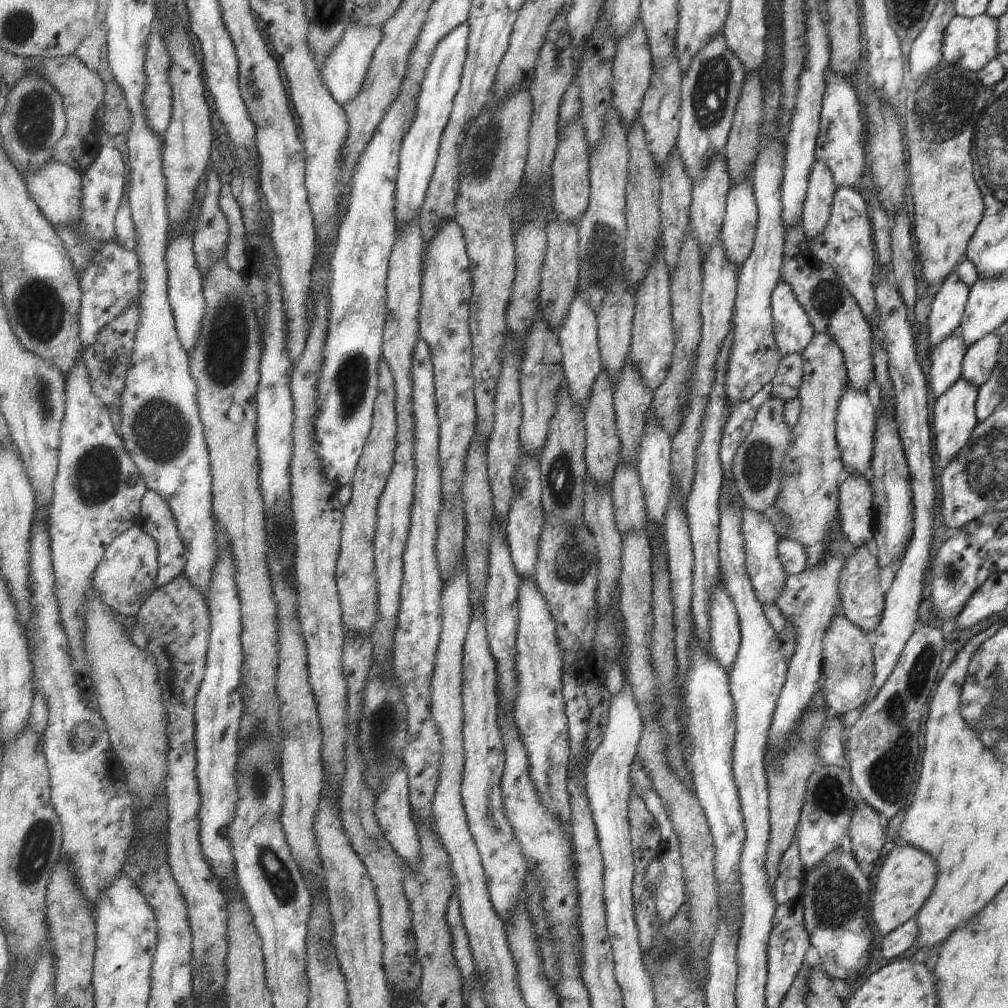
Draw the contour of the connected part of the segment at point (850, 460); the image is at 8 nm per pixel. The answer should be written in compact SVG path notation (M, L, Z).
M848 385L840 395L834 419L834 438L840 453L843 469L849 473L868 475L871 459L872 433L876 420L876 408L870 404L867 393Z

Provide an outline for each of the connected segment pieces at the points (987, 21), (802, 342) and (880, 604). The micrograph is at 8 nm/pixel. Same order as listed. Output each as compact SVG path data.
M987 14L967 18L953 15L949 24L943 30L941 43L941 60L945 64L959 66L973 73L983 68L987 62L997 55L997 22L995 18L989 18Z
M779 281L770 295L770 316L772 319L772 336L781 356L801 353L813 338L809 320L801 306L797 303L791 286Z
M867 544L860 545L849 550L843 560L836 581L841 614L867 634L871 634L877 627L884 608L884 595L879 587L878 568L871 547Z

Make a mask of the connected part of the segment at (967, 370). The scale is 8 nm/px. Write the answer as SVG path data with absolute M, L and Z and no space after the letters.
M994 331L966 348L960 363L960 378L964 382L978 390L989 379L996 368L1000 340Z

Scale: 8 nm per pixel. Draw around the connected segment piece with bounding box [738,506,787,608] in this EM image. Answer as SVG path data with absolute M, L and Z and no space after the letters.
M742 506L738 512L740 515L739 529L745 554L746 574L750 578L750 584L754 590L756 600L762 608L767 603L774 604L783 589L784 579L787 574L782 570L779 563L776 550L778 539L775 535L774 527L766 519L766 514L755 513Z

